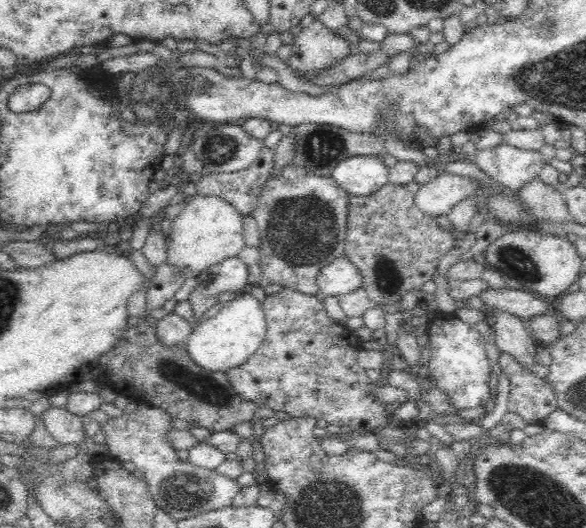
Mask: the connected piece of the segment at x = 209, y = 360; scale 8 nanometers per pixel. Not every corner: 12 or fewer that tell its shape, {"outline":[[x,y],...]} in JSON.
{"outline":[[249,290],[189,335],[195,363],[223,372],[266,336]]}

